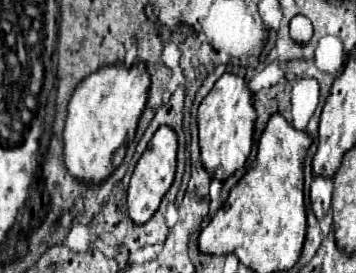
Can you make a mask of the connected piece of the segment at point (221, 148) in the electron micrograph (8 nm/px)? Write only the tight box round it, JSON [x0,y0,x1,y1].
[198,72,256,182]

